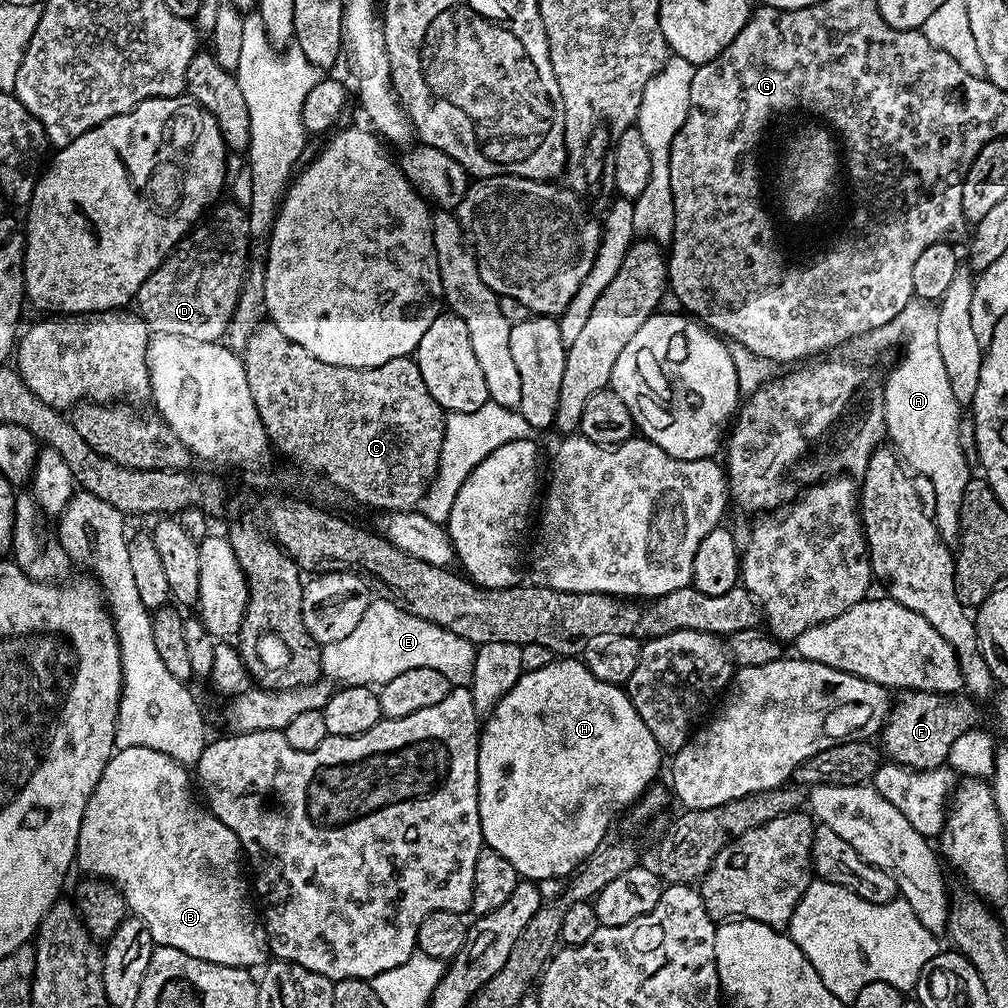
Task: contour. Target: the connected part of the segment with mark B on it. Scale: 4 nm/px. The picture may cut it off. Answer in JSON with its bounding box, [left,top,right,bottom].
[75,746,270,970]

